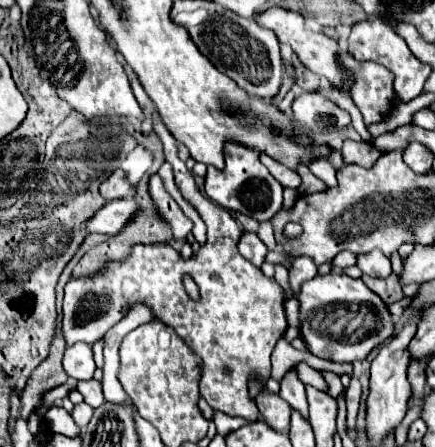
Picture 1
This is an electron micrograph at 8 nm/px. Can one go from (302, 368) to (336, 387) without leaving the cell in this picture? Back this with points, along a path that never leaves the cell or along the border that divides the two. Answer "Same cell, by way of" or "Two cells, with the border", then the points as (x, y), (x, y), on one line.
Two cells, with the border (319, 371), (319, 373), (323, 376), (325, 383), (327, 384), (327, 392)

